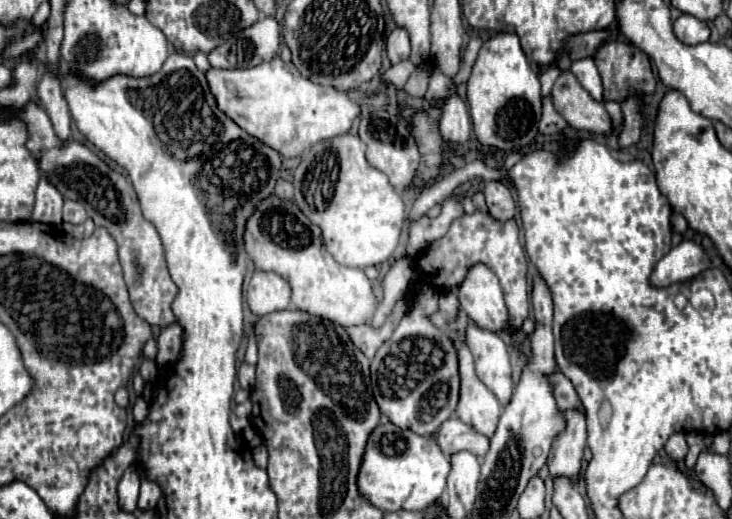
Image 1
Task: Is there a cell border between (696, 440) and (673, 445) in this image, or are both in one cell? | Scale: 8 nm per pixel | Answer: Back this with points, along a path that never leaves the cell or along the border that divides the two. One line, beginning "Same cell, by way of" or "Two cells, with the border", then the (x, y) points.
Two cells, with the border (682, 464), (689, 451), (689, 445), (686, 441), (685, 434)

